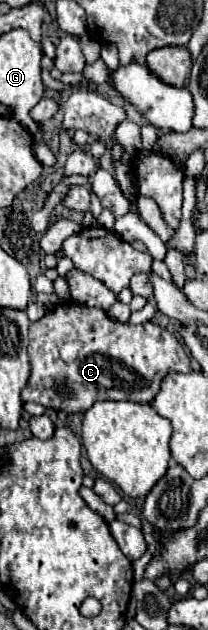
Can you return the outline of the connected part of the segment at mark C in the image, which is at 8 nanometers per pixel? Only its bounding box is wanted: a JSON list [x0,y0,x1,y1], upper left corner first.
[22,301,190,415]

